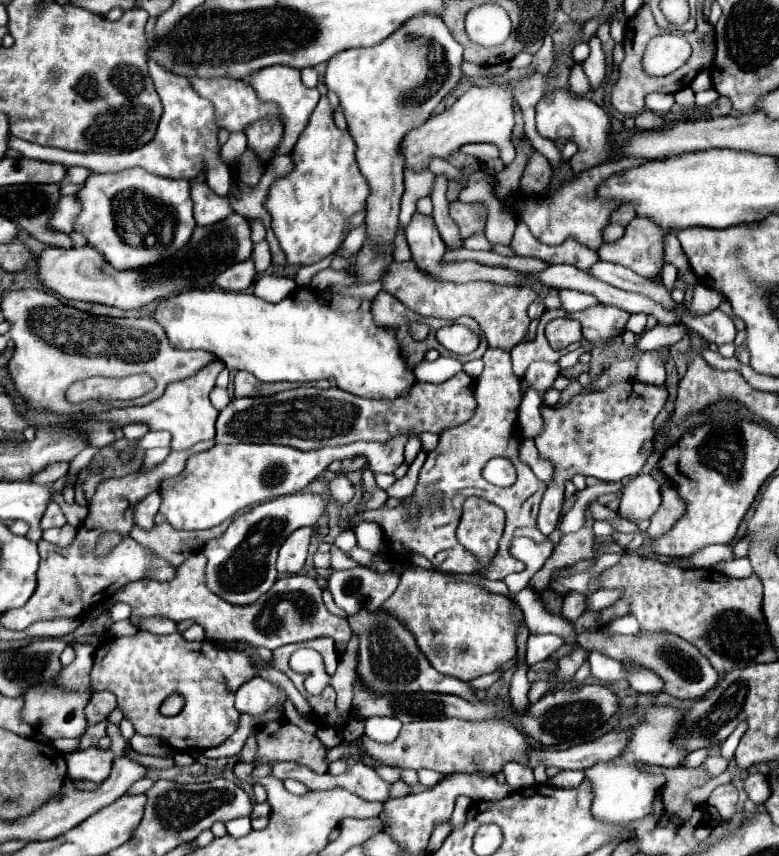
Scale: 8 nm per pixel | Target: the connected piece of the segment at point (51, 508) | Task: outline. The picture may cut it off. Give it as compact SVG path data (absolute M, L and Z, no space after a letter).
M50 501L48 503L48 507L46 507L46 513L44 513L44 517L42 517L42 529L50 529L50 527L62 527L62 525L66 525L66 517L62 515L62 511L60 511L60 507L54 503L54 501Z

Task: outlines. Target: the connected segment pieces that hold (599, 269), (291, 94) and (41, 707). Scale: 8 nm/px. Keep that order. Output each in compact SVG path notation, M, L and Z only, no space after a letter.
M598 261L590 269L590 275L594 275L596 279L600 279L600 281L612 285L612 287L618 287L618 289L624 289L624 291L642 293L642 295L662 303L668 309L672 309L676 305L662 283L654 283L650 279L644 279L644 277L636 275L634 271L630 271L628 267L622 267L622 265L616 265L616 263Z
M274 65L274 67L266 67L264 71L258 71L254 75L250 75L250 85L254 87L254 91L258 93L258 97L266 103L274 103L278 105L278 109L282 111L282 125L284 125L284 137L282 143L276 147L276 155L288 155L294 147L294 143L300 137L300 131L308 125L308 119L320 99L318 89L308 89L302 81L300 81L300 71L294 67L282 67L282 65Z
M48 683L30 687L24 693L26 707L22 709L22 717L36 727L48 739L64 739L64 737L80 737L86 731L84 707L90 699L90 693L64 693L62 689L50 689Z

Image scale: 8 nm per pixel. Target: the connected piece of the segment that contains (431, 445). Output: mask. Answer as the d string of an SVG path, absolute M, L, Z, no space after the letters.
M425 432L419 435L422 450L430 452L436 448L439 441L439 435L434 433Z

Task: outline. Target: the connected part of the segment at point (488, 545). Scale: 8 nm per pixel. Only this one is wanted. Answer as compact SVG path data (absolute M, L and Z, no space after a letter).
M470 497L464 503L464 515L458 525L456 537L482 563L488 563L498 549L502 525L504 511L500 507L478 497Z

